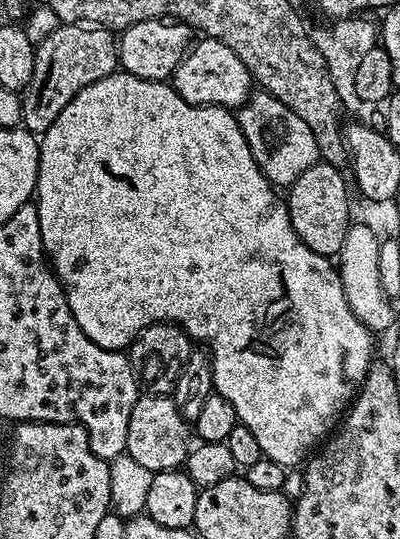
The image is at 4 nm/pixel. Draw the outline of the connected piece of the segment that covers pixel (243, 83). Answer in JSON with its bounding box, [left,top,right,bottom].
[169,36,253,108]

